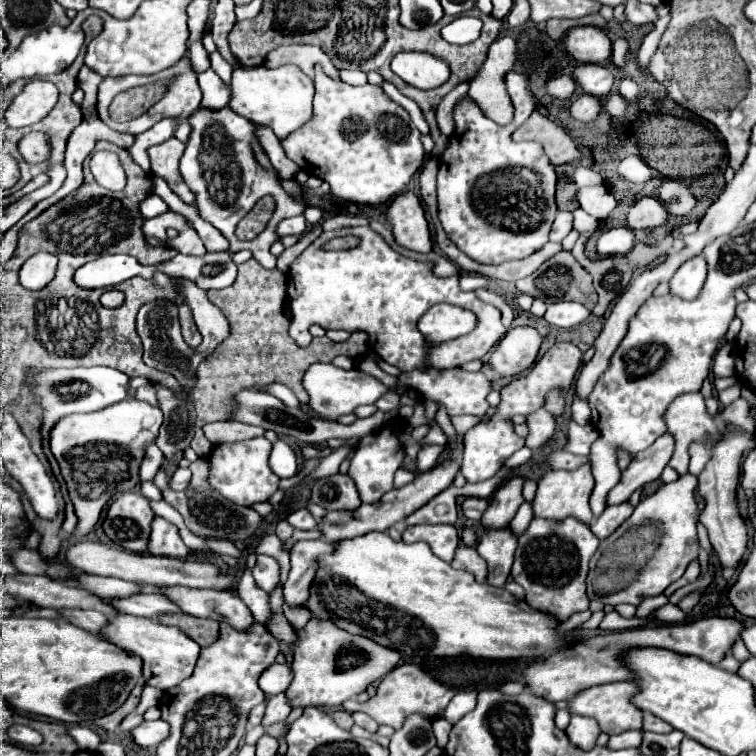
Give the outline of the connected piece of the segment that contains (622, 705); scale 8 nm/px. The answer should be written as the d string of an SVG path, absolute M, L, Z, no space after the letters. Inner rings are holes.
M632 682L592 686L568 700L568 712L596 718L600 730L608 736L638 730L642 726L642 712L630 704L630 696L634 692L636 684Z

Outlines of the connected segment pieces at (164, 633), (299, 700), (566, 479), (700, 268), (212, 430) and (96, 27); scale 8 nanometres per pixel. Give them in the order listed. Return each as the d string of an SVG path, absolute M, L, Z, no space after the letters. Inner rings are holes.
M114 614L110 622L102 628L100 636L112 642L116 648L140 656L144 662L142 666L144 682L158 690L170 690L178 686L182 680L186 680L194 672L200 652L200 646L194 640L190 640L190 636L186 636L180 628L164 626L162 622L152 618L138 618L128 614Z
M314 614L304 628L294 628L294 632L294 680L286 690L292 706L340 706L344 700L362 694L368 684L388 674L400 662L400 652L380 646L366 636L350 634L332 620L320 620Z
M582 464L576 470L548 470L538 482L538 490L534 498L534 516L542 516L550 520L556 520L556 518L564 520L566 516L574 516L590 524L592 510L588 506L588 498L592 494L592 488L594 488L594 476L592 476L590 464Z
M704 256L686 260L670 280L670 294L676 294L684 300L694 300L706 282L706 274L708 266Z
M212 422L204 426L204 434L212 444L220 444L220 442L238 442L238 440L248 440L248 438L256 438L262 436L264 430L259 426L248 426L242 422Z
M88 18L84 22L84 32L86 32L86 42L92 40L92 36L96 36L102 30L102 20L100 18Z

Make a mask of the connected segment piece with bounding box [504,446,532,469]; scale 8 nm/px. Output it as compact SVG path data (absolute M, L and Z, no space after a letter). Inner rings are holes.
M524 446L518 452L513 454L510 458L504 462L504 466L508 466L508 468L514 469L518 468L521 465L525 464L532 457L531 449Z

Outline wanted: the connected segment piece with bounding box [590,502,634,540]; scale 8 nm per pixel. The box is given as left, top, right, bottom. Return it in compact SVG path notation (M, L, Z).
M622 502L622 504L616 504L616 506L608 506L600 518L596 518L590 528L592 532L604 540L606 536L610 536L630 514L634 512L634 506L630 502Z

